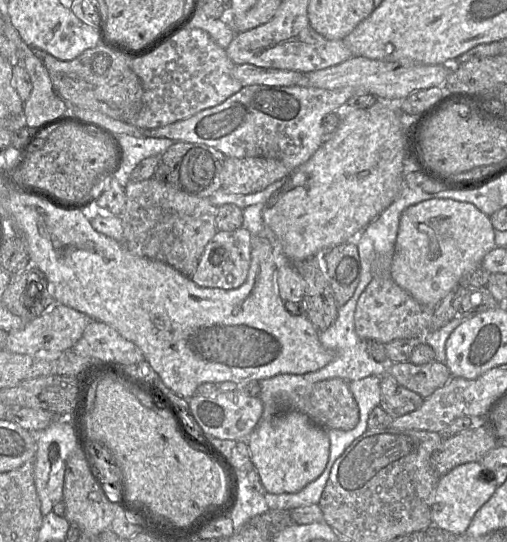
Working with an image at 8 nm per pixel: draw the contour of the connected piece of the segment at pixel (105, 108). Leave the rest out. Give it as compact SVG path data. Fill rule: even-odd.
M100 44L94 48L85 50L81 55L79 55L78 57L76 57L75 59L73 59L71 61L61 61L61 60L53 57L52 55L48 54L47 52L44 52L41 50L35 50L35 51L36 51L36 55L42 61L43 65L45 66L45 68L48 71L48 74L50 76L50 79L52 81L52 84L53 84L53 87L54 87L56 93L68 104L68 110L69 110L69 105L76 106L76 107L79 107L82 109L88 109L88 110L100 112L100 113L105 114L115 120L132 125L132 120L138 116L138 114L142 108L143 89L142 89L142 85L141 85L141 82L140 82L138 76L134 73L134 71L131 68L131 62L130 62L129 57L122 55L120 53L114 52Z

